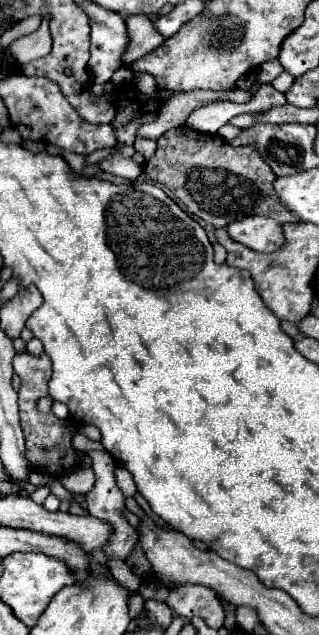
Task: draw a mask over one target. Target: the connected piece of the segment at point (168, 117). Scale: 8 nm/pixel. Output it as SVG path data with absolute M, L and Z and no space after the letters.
M234 89L230 93L220 93L220 91L190 91L190 93L180 93L180 95L172 95L168 103L164 103L160 107L160 117L152 123L144 123L138 129L138 135L148 137L148 139L158 139L162 133L166 133L168 129L180 127L186 117L208 103L214 101L232 101L232 103L246 103L252 95L248 91L242 89Z

